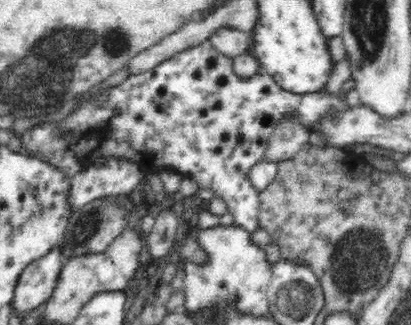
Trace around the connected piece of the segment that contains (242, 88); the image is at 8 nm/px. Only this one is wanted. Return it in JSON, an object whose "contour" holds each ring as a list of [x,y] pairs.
{"contour":[[[206,39],[202,44],[199,44],[199,46],[178,52],[171,58],[161,62],[161,64],[157,64],[155,68],[135,75],[129,75],[129,78],[126,78],[121,84],[115,87],[108,90],[98,89],[97,92],[91,93],[90,96],[81,97],[77,104],[75,104],[61,120],[47,120],[31,126],[29,130],[25,130],[25,132],[20,135],[20,138],[21,144],[23,144],[23,148],[27,150],[29,158],[39,159],[39,161],[49,164],[54,170],[61,171],[61,174],[65,175],[65,178],[73,178],[89,167],[108,166],[113,160],[119,163],[133,163],[139,166],[143,174],[156,172],[161,175],[161,172],[173,171],[182,176],[189,176],[191,179],[195,179],[200,186],[200,189],[196,192],[197,195],[207,200],[207,202],[214,196],[222,199],[226,203],[228,212],[234,217],[234,224],[239,225],[249,233],[253,233],[260,228],[258,222],[260,219],[260,192],[257,192],[257,190],[251,186],[245,174],[249,172],[251,166],[264,160],[266,141],[272,134],[277,122],[279,122],[287,112],[294,112],[294,114],[298,116],[299,122],[309,127],[311,124],[317,122],[318,117],[321,116],[322,113],[333,112],[333,110],[344,110],[351,106],[352,103],[350,103],[350,101],[341,100],[341,95],[337,95],[337,93],[321,93],[321,91],[305,93],[289,92],[281,88],[281,85],[277,84],[276,80],[270,74],[262,71],[247,79],[241,78],[237,76],[232,69],[232,59],[221,54],[213,47],[211,40]]]}

